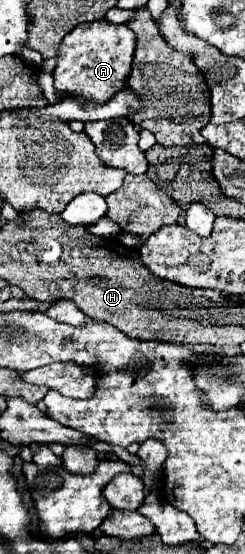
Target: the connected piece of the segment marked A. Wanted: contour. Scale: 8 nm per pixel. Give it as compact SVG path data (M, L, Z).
M104 19L78 25L58 47L54 69L54 87L58 97L80 97L80 101L94 101L98 105L110 101L110 97L126 85L126 77L132 69L134 45L134 33L126 29L126 25L114 25Z

